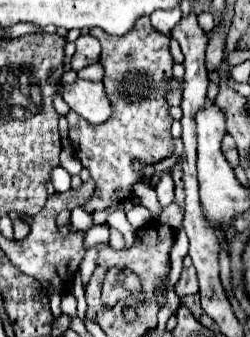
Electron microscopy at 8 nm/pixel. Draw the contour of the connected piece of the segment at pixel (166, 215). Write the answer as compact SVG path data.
M168 204L166 208L162 208L160 216L156 216L154 220L162 226L170 226L170 228L178 230L182 224L182 216L184 216L184 212L178 208L178 204Z

